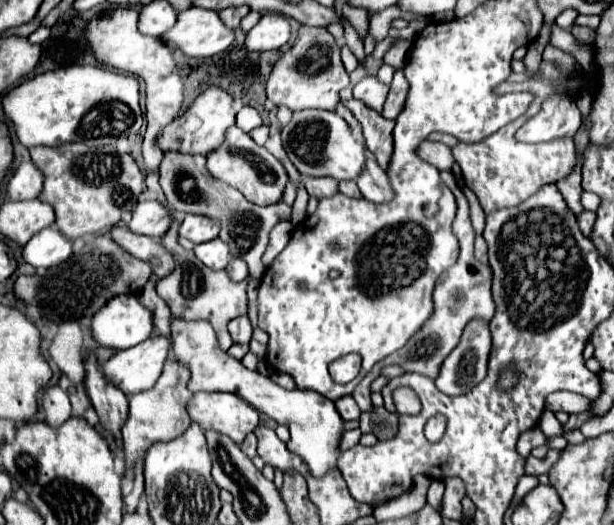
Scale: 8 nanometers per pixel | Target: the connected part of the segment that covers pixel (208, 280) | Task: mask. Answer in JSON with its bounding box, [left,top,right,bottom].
[156,218,248,350]

